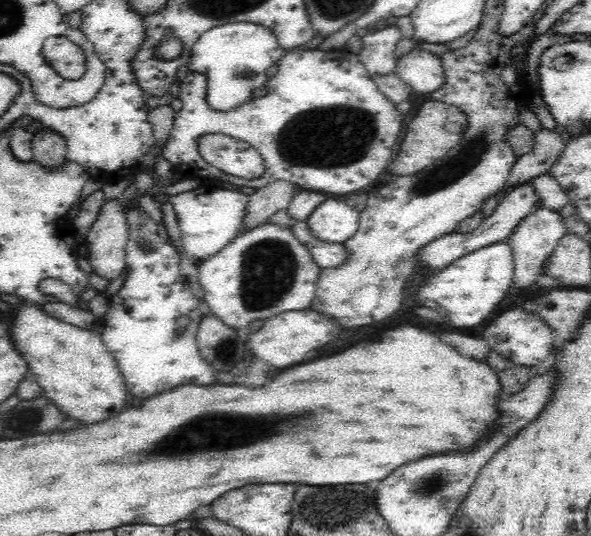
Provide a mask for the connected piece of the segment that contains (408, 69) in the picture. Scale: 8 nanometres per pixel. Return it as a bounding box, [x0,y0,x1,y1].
[394,47,445,93]

